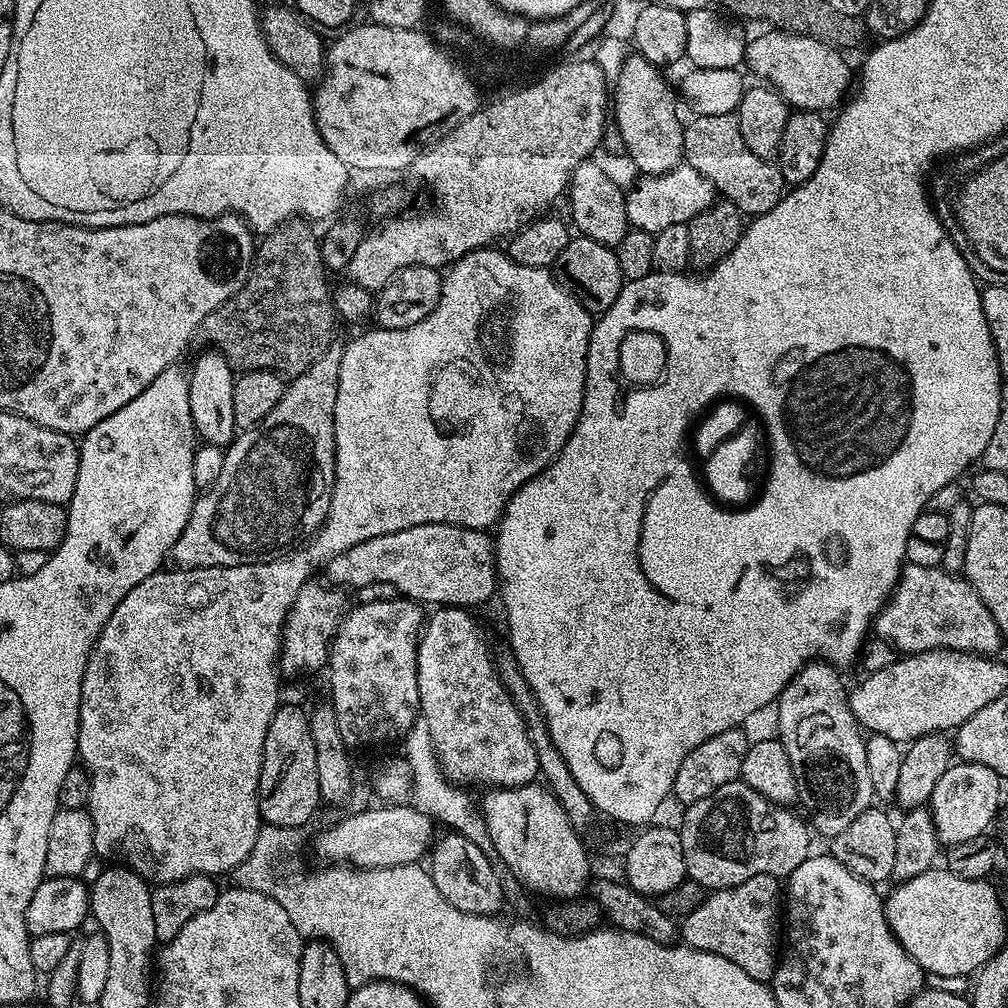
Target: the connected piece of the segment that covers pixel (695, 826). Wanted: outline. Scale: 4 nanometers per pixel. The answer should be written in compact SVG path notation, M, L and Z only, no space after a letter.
M739 779L687 805L683 809L684 821L678 824L687 879L698 882L705 890L719 890L733 888L755 876L788 878L814 852L813 833L805 817L795 816L792 810L767 800Z

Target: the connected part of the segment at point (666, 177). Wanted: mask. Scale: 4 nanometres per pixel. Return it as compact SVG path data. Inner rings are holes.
M682 162L669 172L657 176L641 175L636 183L627 189L624 206L629 225L638 232L657 233L666 230L666 226L690 223L702 210L714 202L712 183L687 162Z

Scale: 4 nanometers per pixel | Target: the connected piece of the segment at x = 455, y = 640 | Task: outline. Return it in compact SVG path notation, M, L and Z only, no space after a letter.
M440 606L428 621L423 621L416 646L416 673L420 695L419 715L430 726L430 734L440 754L445 772L457 781L485 780L488 786L517 788L531 784L541 775L538 754L527 737L527 724L514 696L496 673L488 640L480 624L464 606Z

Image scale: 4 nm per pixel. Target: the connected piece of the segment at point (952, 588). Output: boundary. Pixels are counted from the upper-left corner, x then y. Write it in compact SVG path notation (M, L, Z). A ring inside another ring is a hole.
M905 563L886 603L874 617L874 632L881 641L890 642L900 654L939 652L994 654L1002 635L986 602L963 575L945 572L943 567L927 568Z

